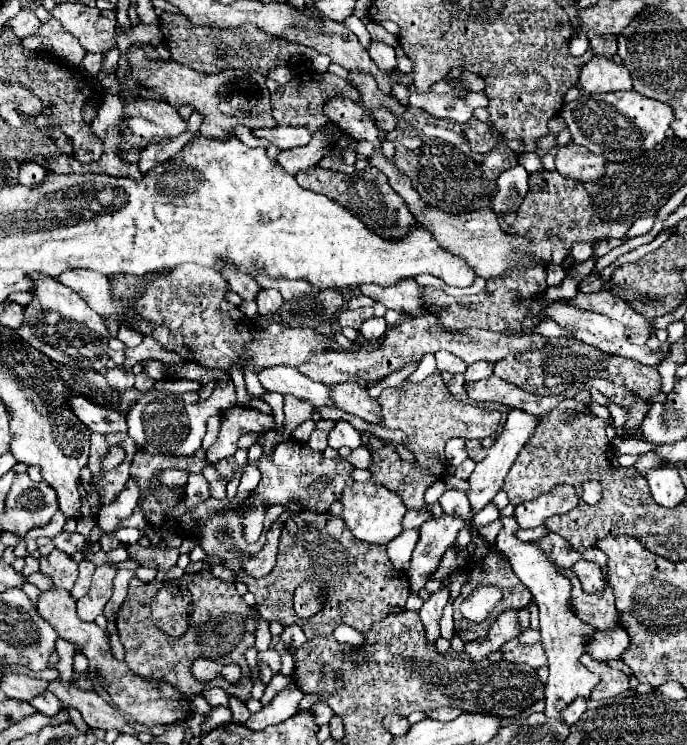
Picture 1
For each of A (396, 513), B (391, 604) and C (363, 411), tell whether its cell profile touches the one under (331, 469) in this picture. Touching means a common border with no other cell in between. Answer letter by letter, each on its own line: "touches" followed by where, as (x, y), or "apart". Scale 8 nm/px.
A: touches (344, 488)
B: touches (311, 510)
C: apart

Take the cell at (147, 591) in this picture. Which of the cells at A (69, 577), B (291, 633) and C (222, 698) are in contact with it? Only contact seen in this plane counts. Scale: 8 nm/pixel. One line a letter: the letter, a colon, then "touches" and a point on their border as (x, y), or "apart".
A: apart
B: apart
C: touches (209, 687)

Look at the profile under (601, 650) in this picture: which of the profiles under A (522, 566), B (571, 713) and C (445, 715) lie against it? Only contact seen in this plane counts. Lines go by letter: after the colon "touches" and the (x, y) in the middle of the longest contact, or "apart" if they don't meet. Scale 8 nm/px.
A: touches (586, 639)
B: apart
C: apart

